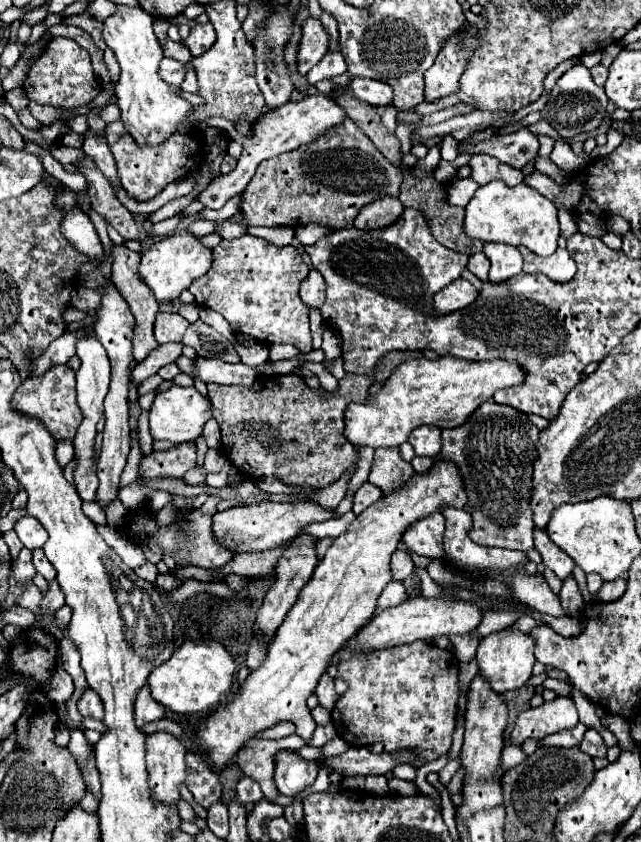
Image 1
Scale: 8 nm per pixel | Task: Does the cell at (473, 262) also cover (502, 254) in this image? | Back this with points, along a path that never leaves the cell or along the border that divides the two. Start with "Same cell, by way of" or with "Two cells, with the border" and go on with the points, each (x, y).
Two cells, with the border (483, 252), (486, 254), (486, 257), (490, 260), (491, 263), (491, 267), (489, 270), (489, 282)

